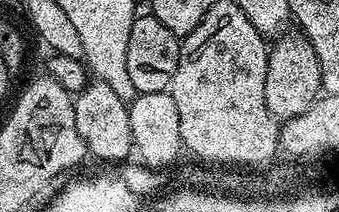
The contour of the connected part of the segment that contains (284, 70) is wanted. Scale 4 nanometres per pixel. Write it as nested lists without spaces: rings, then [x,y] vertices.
[[[284,33],[270,44],[265,77],[265,105],[272,119],[286,121],[306,115],[321,95],[322,71],[314,45],[302,33]]]

